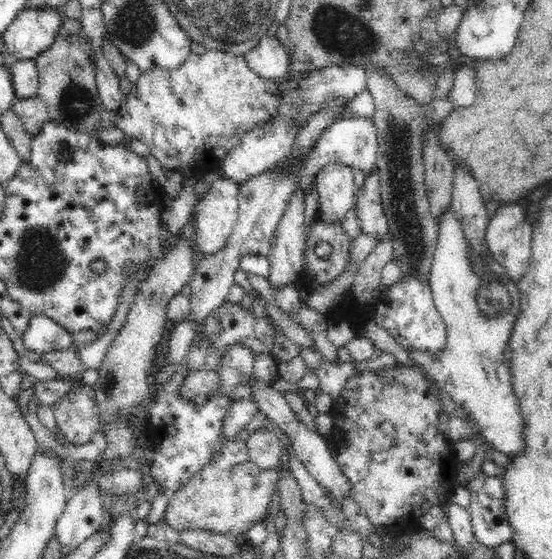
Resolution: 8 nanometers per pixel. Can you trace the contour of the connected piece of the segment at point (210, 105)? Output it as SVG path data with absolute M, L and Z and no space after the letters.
M210 49L204 54L191 53L174 70L142 73L117 111L115 127L149 147L169 172L191 168L207 174L219 168L245 132L278 116L282 82L284 79L266 80L252 73L243 55Z

